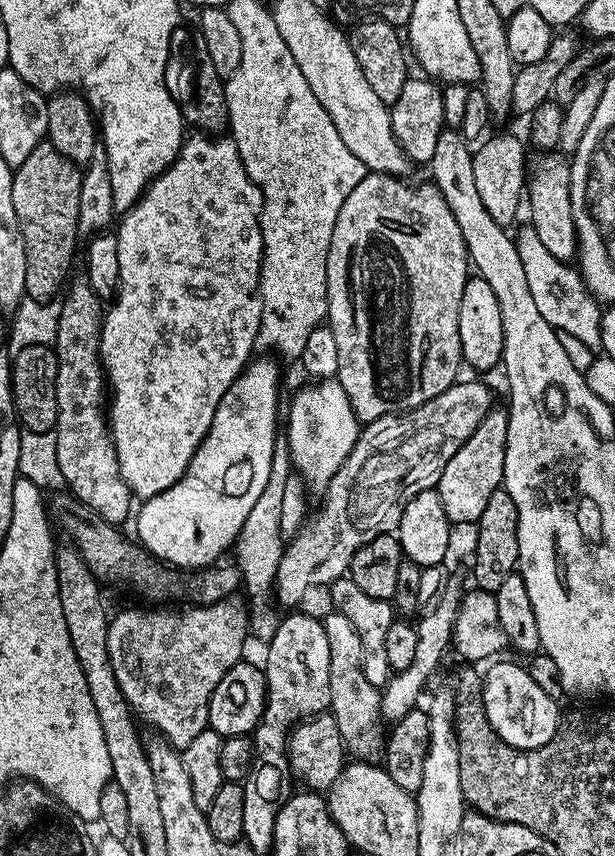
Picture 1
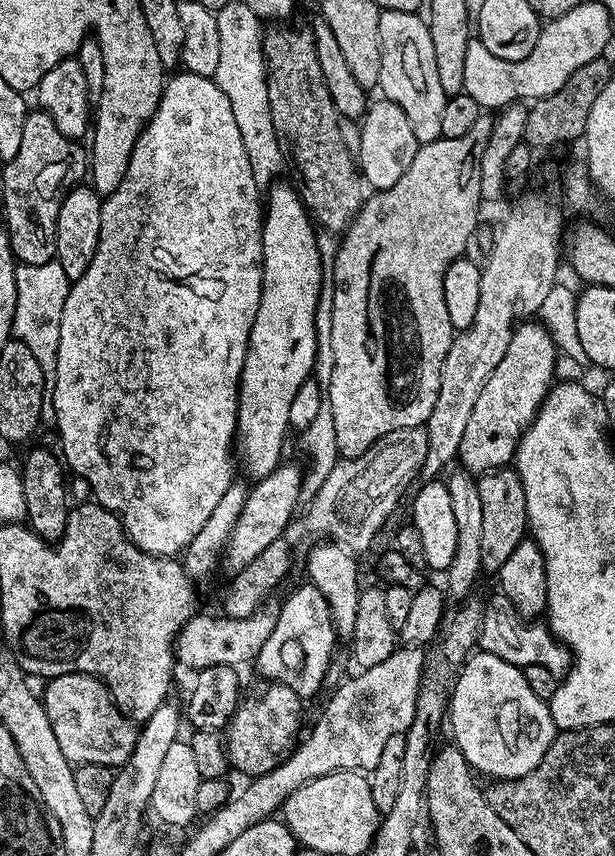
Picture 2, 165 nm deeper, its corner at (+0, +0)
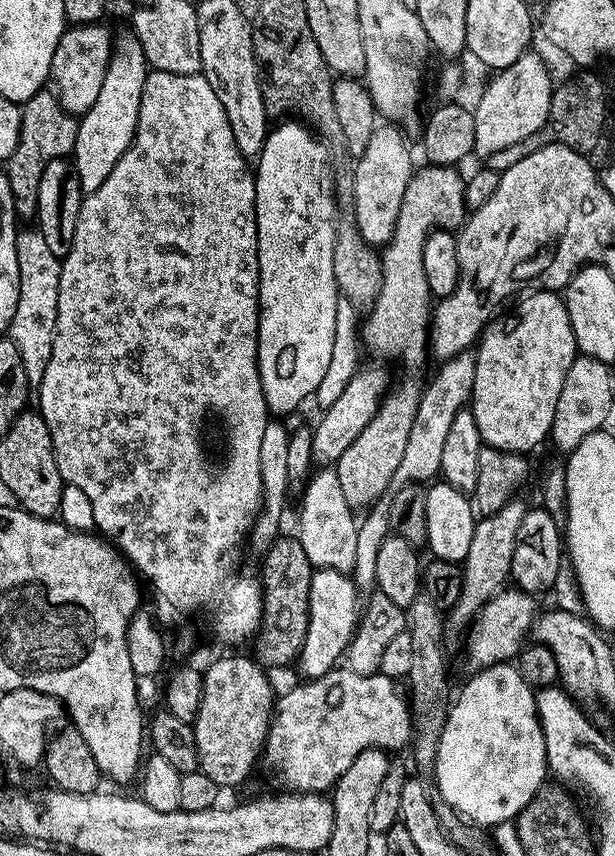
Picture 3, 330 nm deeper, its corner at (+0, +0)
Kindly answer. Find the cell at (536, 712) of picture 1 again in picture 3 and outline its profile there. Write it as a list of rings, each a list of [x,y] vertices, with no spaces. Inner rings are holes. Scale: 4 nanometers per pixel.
[[[505,662],[495,664],[489,668],[481,668],[471,673],[472,677],[464,684],[464,689],[460,692],[460,697],[455,697],[454,703],[449,707],[446,726],[440,735],[438,742],[438,754],[436,755],[436,788],[440,791],[439,799],[447,804],[449,808],[455,810],[465,821],[476,824],[504,824],[515,821],[529,802],[536,797],[536,793],[545,787],[544,776],[549,775],[548,755],[546,754],[546,742],[544,741],[544,731],[540,725],[540,716],[536,712],[537,693],[526,682],[522,682],[522,674],[518,674],[515,663]]]

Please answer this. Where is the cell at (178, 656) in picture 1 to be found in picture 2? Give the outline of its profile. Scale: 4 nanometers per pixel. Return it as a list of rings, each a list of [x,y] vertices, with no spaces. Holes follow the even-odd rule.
[[[71,672],[51,677],[42,691],[42,703],[46,718],[50,718],[50,730],[58,738],[58,747],[73,766],[101,764],[118,770],[128,761],[136,745],[138,728],[112,701],[104,681],[96,676]]]

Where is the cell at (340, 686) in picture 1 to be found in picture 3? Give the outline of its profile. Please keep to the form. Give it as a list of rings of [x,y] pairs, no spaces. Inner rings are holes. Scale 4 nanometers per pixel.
[[[324,466],[316,471],[307,477],[302,488],[304,501],[300,504],[298,539],[302,542],[302,550],[306,550],[306,558],[310,558],[313,569],[333,568],[339,572],[351,573],[354,553],[358,551],[357,517],[352,517],[355,516],[354,510],[346,502],[346,494],[342,494],[335,467]]]

